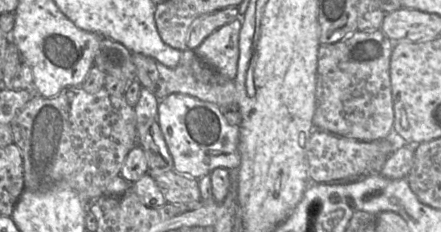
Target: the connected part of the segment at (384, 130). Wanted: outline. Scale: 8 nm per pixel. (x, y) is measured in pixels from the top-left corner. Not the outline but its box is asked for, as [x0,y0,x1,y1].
[314,29,393,142]

